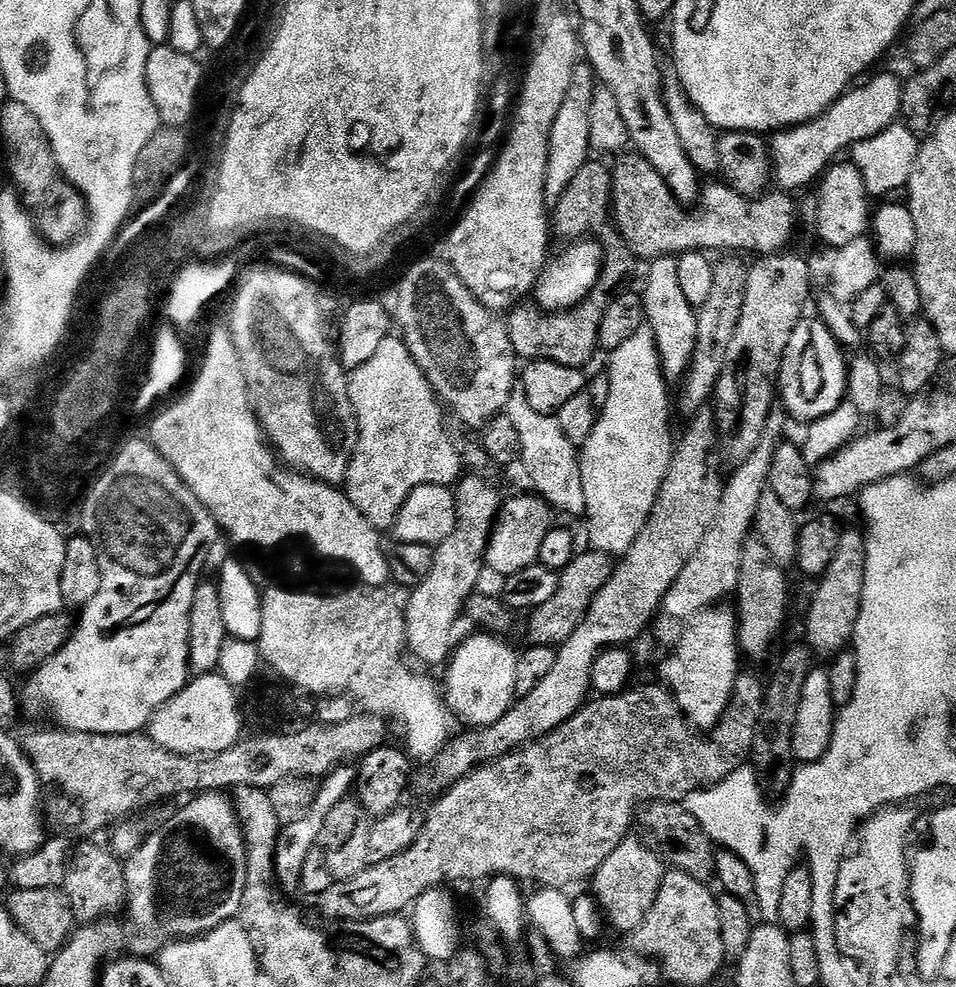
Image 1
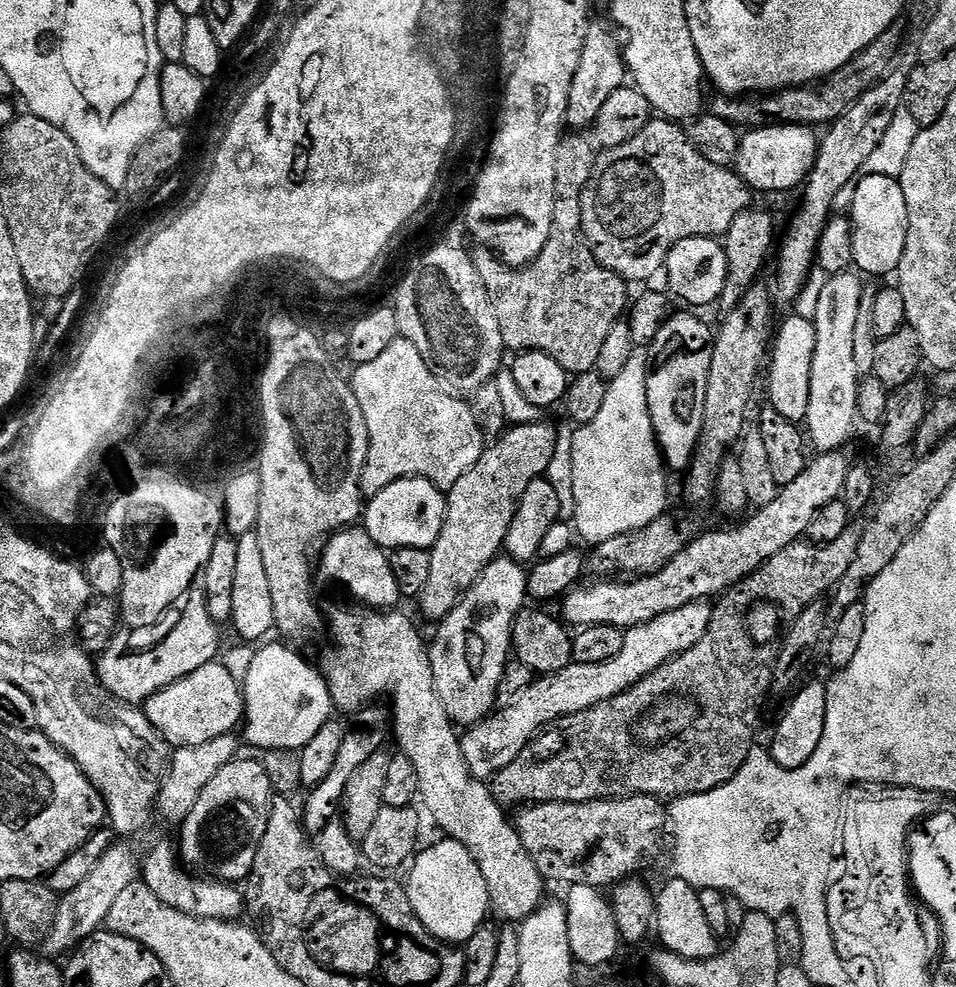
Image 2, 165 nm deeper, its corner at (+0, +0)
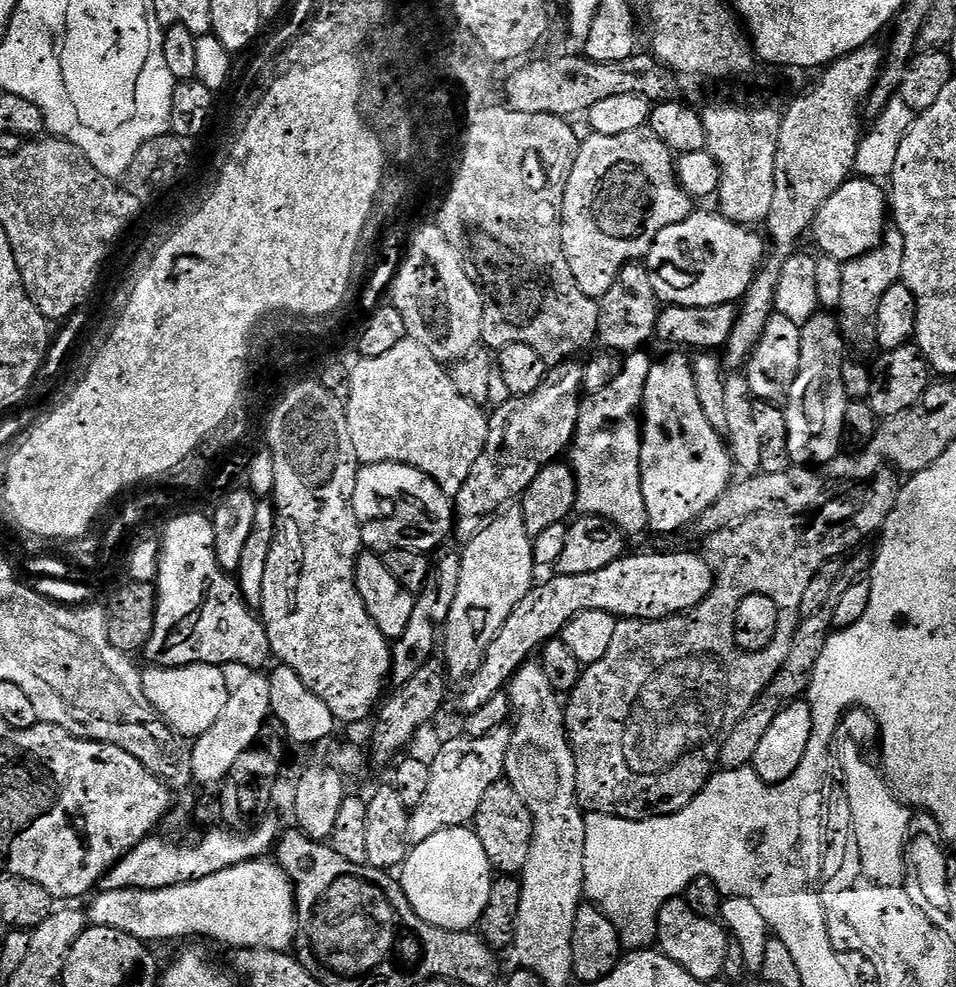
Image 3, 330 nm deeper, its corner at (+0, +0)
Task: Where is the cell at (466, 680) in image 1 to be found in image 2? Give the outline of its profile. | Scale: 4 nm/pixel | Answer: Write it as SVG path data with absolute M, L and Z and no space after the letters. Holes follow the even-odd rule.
M500 554L490 561L486 570L482 570L478 582L474 582L472 589L460 599L458 606L454 606L451 614L439 621L437 628L440 629L436 632L436 641L433 644L431 641L430 653L438 696L454 725L480 724L497 707L498 682L502 682L502 674L512 650L512 627L516 615L526 607L528 599L528 572L525 565L507 554Z

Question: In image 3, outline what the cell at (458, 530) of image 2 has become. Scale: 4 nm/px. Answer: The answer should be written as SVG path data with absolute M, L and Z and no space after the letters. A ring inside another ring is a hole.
M579 363L557 364L549 367L538 390L525 396L512 396L504 405L491 409L486 446L478 454L470 478L462 482L462 490L454 498L454 536L460 542L473 540L489 518L523 497L530 482L538 478L538 470L557 463L563 457L560 455L571 449L580 417L581 382Z

